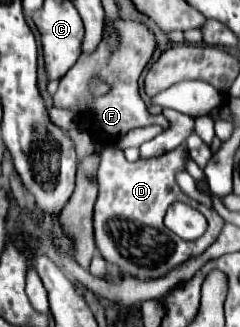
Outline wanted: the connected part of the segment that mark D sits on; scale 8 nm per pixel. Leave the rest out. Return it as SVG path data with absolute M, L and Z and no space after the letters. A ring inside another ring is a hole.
M106 146L100 152L100 166L96 172L100 192L94 206L96 246L100 254L104 256L104 260L110 264L116 264L122 274L130 274L140 280L160 278L172 268L184 264L188 258L202 254L218 238L224 224L218 212L206 206L200 206L198 202L190 202L190 198L182 194L182 190L178 188L174 180L174 174L178 170L184 170L184 152L186 152L186 146L180 146L158 158L138 160L138 162L128 162L122 150L114 146ZM176 200L190 202L196 210L200 210L206 216L208 230L202 238L194 242L186 242L164 226L166 208ZM146 226L158 236L148 236L148 234L140 236L140 228L146 228Z

